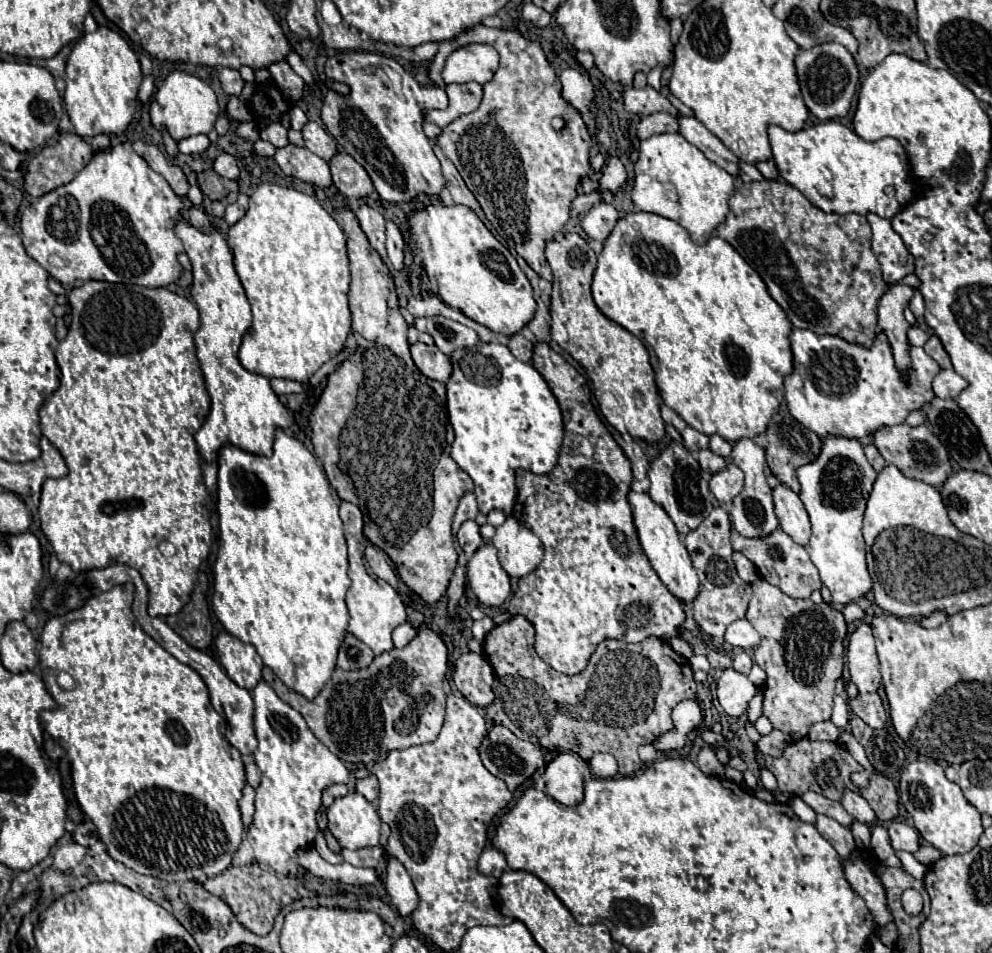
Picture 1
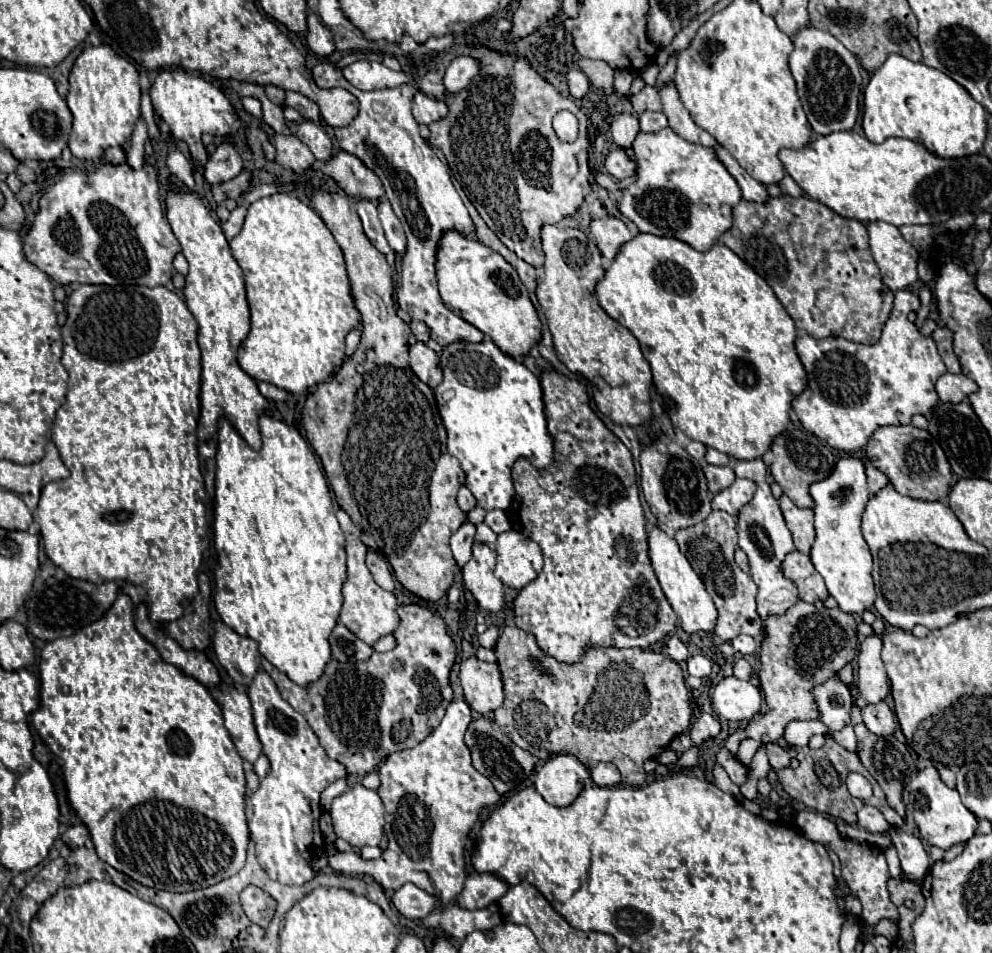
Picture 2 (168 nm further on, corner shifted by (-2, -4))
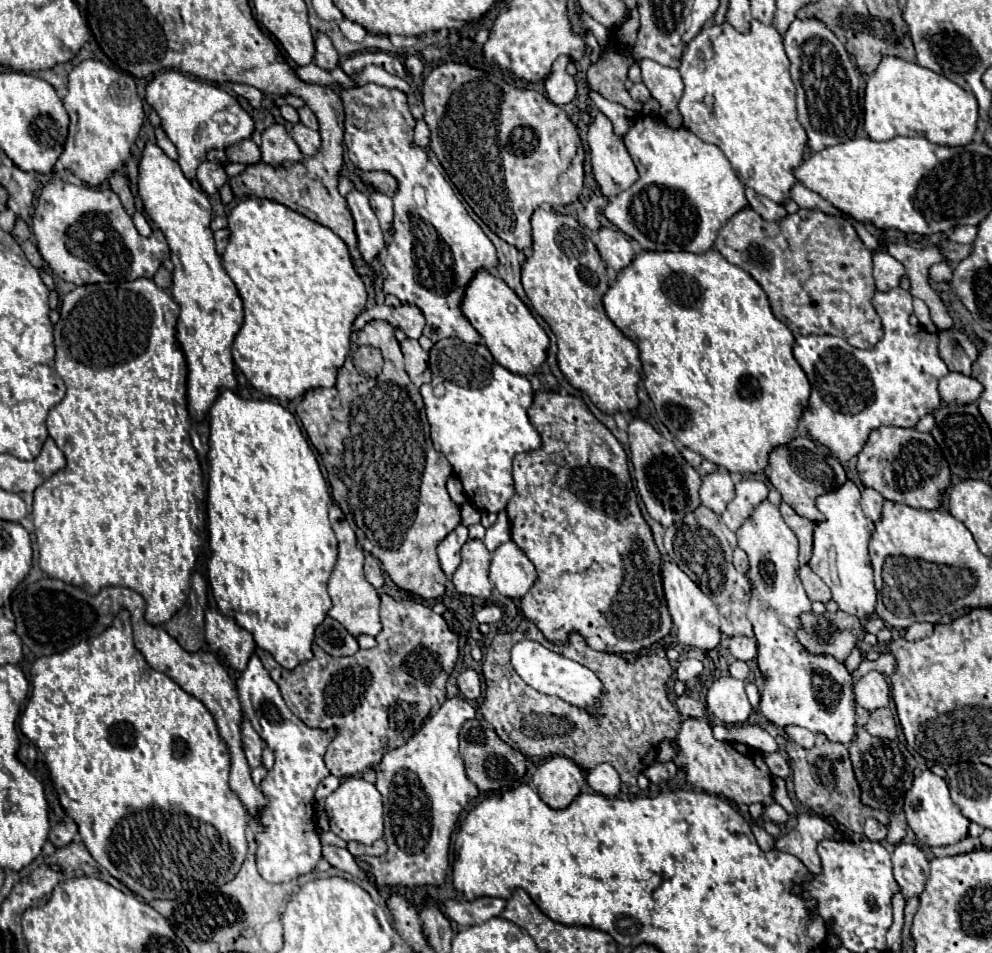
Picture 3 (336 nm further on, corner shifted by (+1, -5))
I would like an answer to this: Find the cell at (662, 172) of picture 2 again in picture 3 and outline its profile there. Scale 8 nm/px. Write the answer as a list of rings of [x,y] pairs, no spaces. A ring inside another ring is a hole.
[[[640,114],[634,118],[624,144],[638,168],[640,180],[628,190],[620,192],[616,198],[608,202],[604,208],[604,216],[620,228],[624,234],[632,236],[644,250],[682,250],[692,254],[702,254],[712,248],[718,230],[742,208],[748,206],[744,196],[744,184],[734,174],[728,158],[714,144],[702,142],[688,128],[670,128],[660,116]]]

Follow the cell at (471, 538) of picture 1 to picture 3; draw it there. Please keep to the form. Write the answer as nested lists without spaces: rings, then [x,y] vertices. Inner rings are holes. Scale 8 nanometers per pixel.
[[[458,524],[440,544],[438,544],[438,560],[442,572],[450,578],[454,570],[460,566],[460,548],[468,540],[468,528],[464,524]]]

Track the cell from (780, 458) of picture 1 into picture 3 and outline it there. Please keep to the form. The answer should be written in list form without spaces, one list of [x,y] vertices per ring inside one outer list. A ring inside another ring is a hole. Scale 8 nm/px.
[[[794,438],[790,444],[774,448],[770,454],[768,478],[782,494],[782,500],[792,506],[802,518],[808,518],[812,522],[822,520],[822,514],[816,508],[816,496],[822,496],[824,492],[834,492],[848,480],[842,464],[830,454],[830,450],[810,438]]]

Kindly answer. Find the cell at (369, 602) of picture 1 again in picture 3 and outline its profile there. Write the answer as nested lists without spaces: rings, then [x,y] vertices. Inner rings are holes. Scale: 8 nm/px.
[[[338,504],[330,506],[330,524],[338,538],[338,560],[336,560],[336,566],[330,574],[330,578],[328,578],[328,594],[332,598],[332,608],[328,610],[328,614],[334,620],[338,620],[352,636],[360,636],[360,634],[376,636],[382,628],[380,616],[378,616],[380,596],[378,596],[376,588],[372,588],[372,584],[368,584],[368,580],[364,580],[364,572],[362,572],[364,552],[358,548],[356,534],[350,528],[350,524],[346,522]]]

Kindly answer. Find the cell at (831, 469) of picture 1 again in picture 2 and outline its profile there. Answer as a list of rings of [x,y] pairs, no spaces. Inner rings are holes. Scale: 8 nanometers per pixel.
[[[837,457],[835,471],[823,481],[809,487],[815,501],[815,531],[817,539],[811,547],[811,561],[825,579],[829,595],[839,603],[845,613],[861,615],[875,603],[875,585],[871,577],[871,553],[861,535],[861,515],[869,501],[865,465],[859,457]]]

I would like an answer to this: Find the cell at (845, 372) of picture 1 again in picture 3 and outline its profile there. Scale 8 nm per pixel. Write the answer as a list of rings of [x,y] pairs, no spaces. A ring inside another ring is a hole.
[[[894,288],[892,292],[876,292],[872,296],[872,304],[876,308],[876,314],[882,320],[882,338],[876,346],[868,350],[860,350],[850,346],[846,340],[834,338],[834,336],[800,336],[794,344],[794,356],[802,370],[806,372],[812,394],[808,408],[802,414],[802,422],[808,428],[810,436],[830,448],[830,452],[846,462],[860,454],[864,448],[868,434],[874,428],[880,426],[900,426],[900,428],[914,428],[916,422],[934,412],[940,406],[940,394],[938,394],[938,380],[946,376],[950,370],[944,364],[944,360],[938,354],[938,336],[926,332],[924,328],[912,328],[908,318],[912,312],[906,310],[906,304],[912,304],[912,294],[904,288]]]

